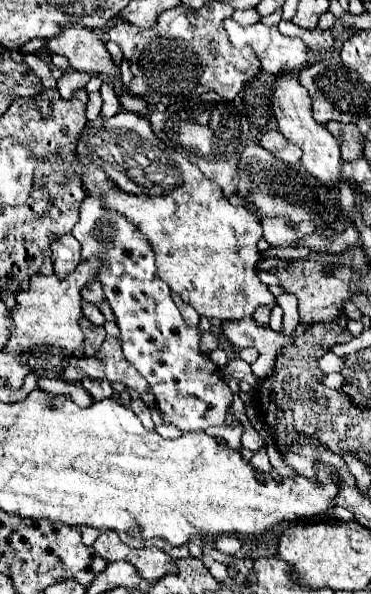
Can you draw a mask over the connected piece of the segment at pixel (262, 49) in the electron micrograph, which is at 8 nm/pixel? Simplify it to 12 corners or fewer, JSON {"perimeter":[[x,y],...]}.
{"perimeter":[[263,23],[223,27],[233,47],[249,45],[271,75],[309,63],[301,39]]}

